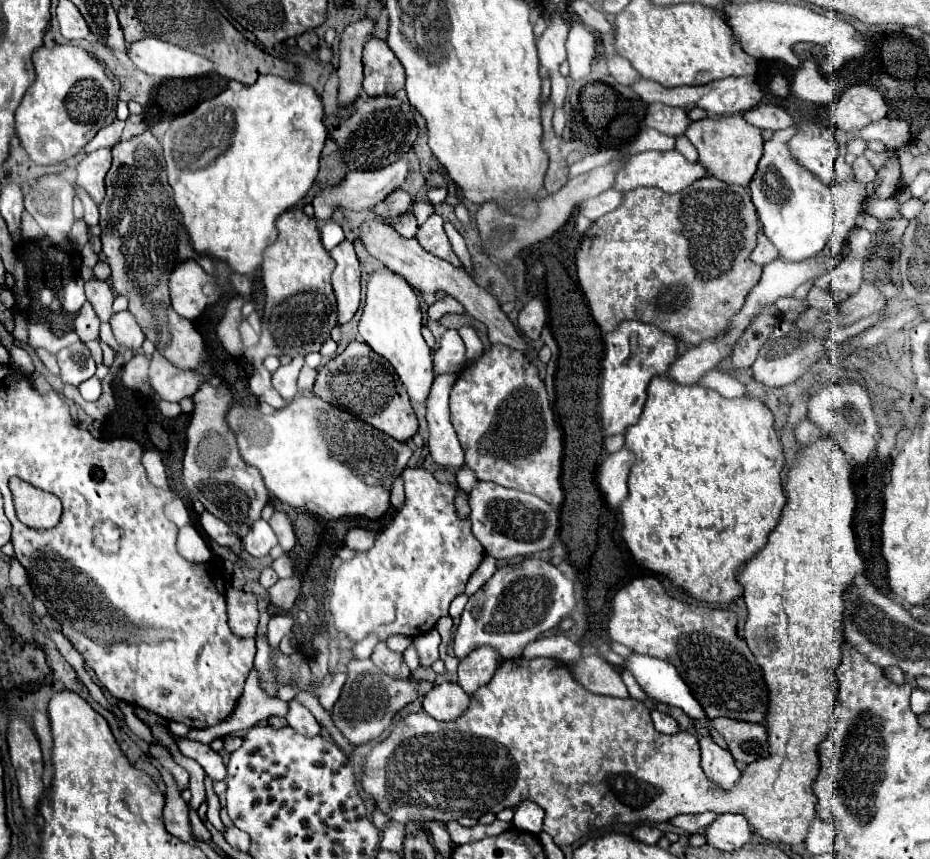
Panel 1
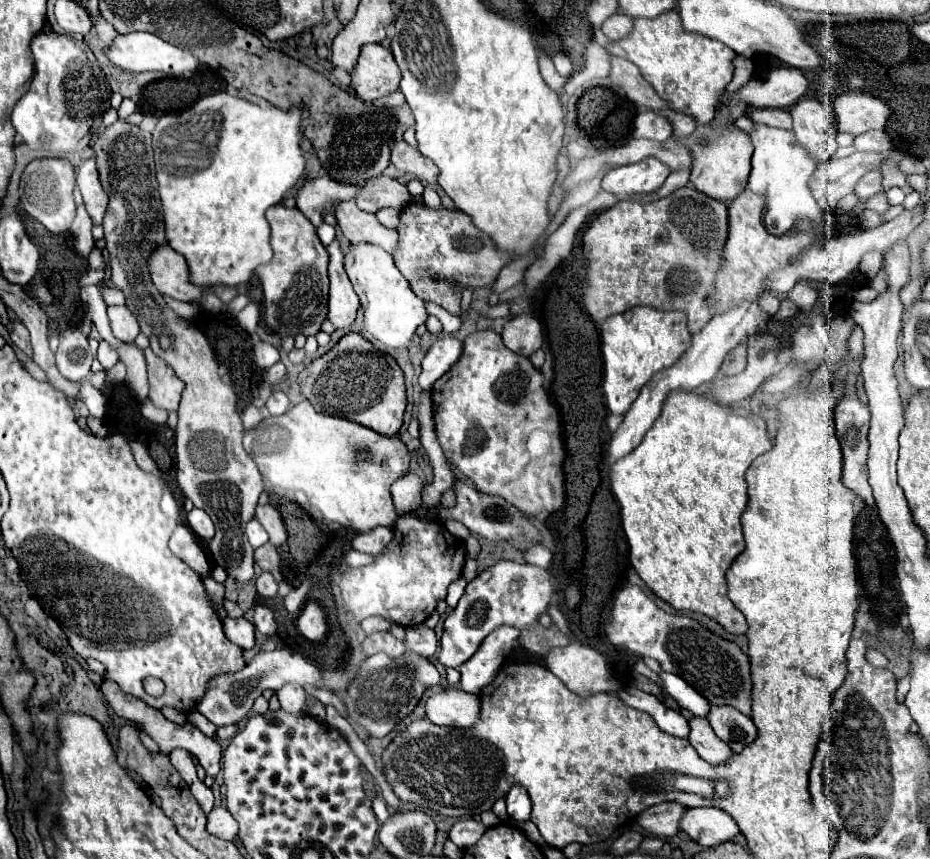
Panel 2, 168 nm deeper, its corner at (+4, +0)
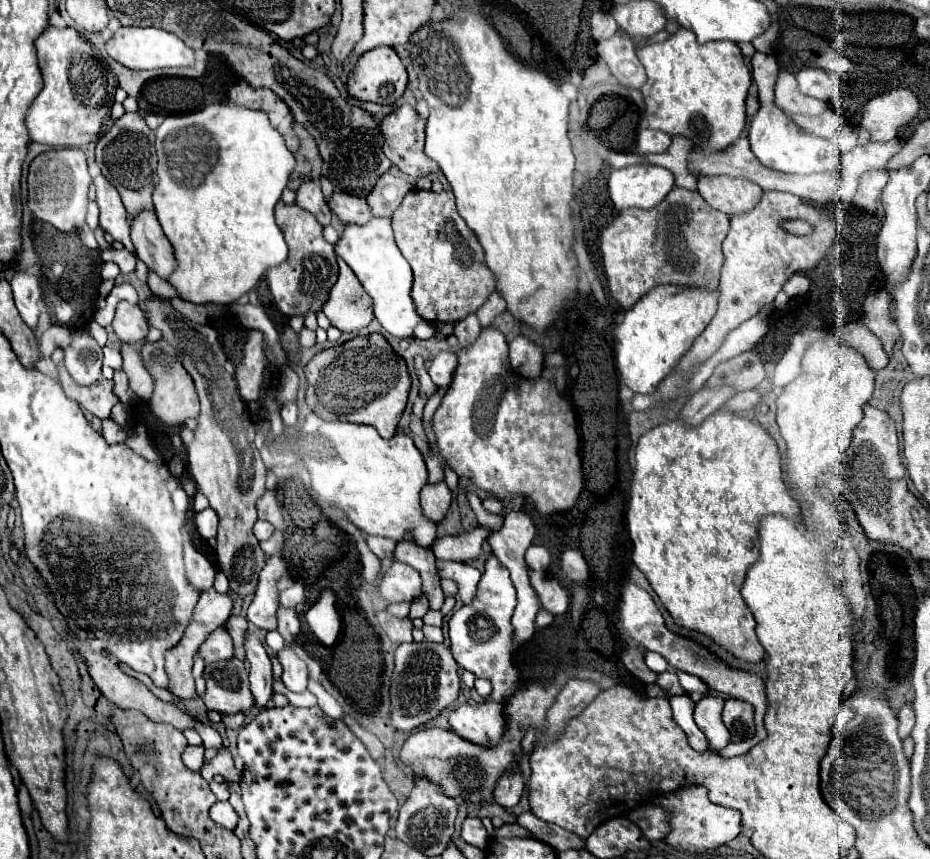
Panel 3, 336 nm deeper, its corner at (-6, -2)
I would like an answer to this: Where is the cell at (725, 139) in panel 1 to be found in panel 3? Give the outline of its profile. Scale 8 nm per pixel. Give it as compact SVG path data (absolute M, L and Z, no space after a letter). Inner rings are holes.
M700 175L697 177L697 191L711 207L727 213L729 217L751 211L763 193L763 189L749 179L731 175Z

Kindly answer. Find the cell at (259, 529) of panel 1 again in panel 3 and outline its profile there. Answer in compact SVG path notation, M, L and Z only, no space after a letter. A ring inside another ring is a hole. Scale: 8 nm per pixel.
M257 521L257 523L255 523L255 527L253 527L253 535L255 535L259 541L269 539L273 531L275 531L275 529L273 529L273 525L271 525L271 523L267 523L267 521Z

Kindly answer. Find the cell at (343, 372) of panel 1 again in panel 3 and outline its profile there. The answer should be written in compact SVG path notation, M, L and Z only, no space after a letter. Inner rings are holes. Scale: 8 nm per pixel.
M383 335L353 337L343 345L319 351L307 365L309 383L307 405L327 421L351 421L373 425L381 437L397 433L399 419L407 407L411 377L401 355L397 355Z

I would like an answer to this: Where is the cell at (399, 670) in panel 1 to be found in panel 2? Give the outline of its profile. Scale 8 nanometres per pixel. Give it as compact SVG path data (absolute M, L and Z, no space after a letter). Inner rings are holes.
M375 631L375 633L371 633L365 639L363 649L365 649L367 657L371 657L373 653L379 653L379 651L389 653L391 657L401 657L407 651L405 643L399 641L399 639L395 639L389 631Z

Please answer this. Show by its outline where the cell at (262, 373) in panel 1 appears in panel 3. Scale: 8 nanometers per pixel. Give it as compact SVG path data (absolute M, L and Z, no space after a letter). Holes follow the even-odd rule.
M285 403L281 409L281 417L285 427L293 427L297 423L297 405L295 403Z

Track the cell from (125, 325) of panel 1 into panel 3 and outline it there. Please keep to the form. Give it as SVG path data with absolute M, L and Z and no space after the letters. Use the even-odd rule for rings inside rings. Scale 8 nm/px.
M121 301L115 311L113 331L125 343L143 341L147 337L147 321L145 321L145 313L141 311L141 307Z

